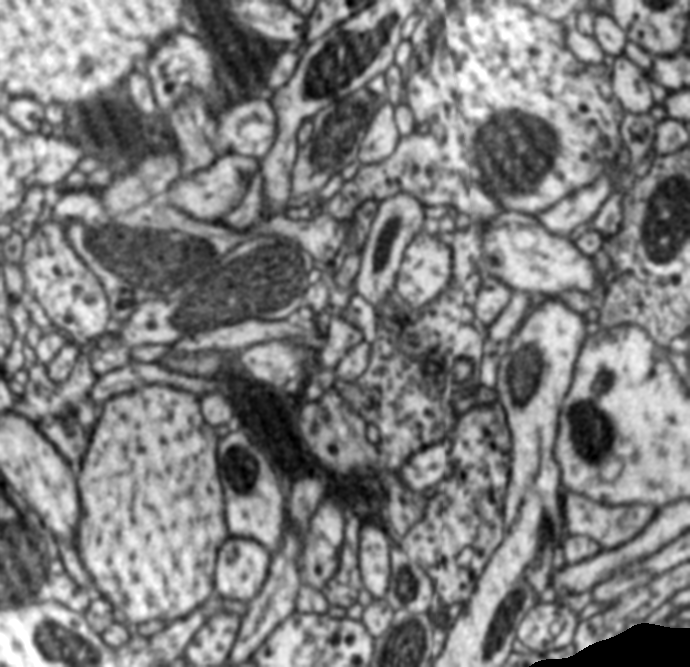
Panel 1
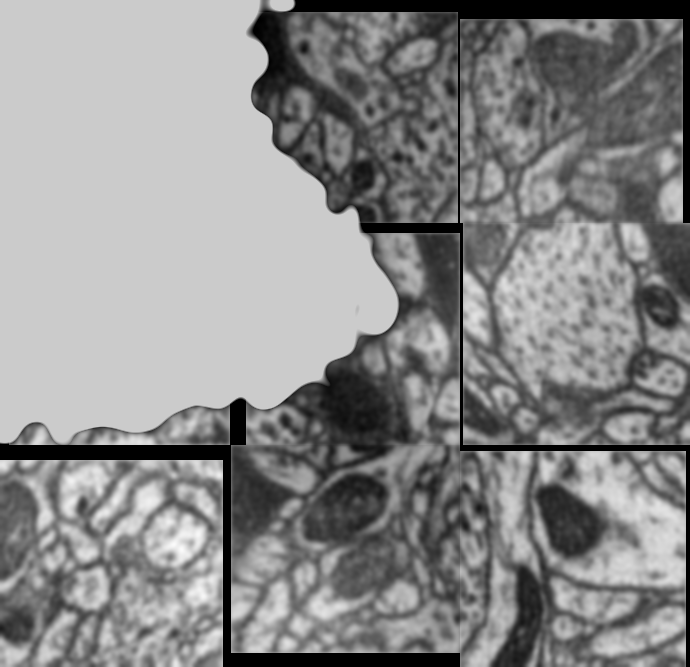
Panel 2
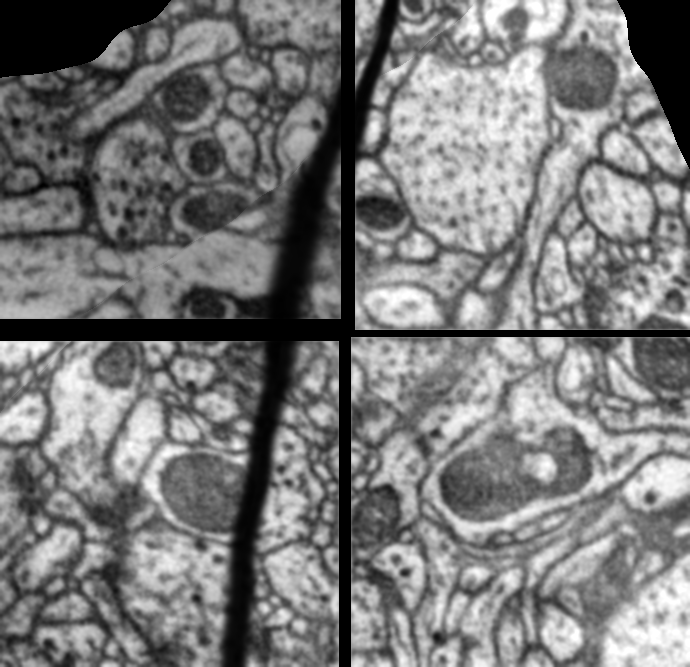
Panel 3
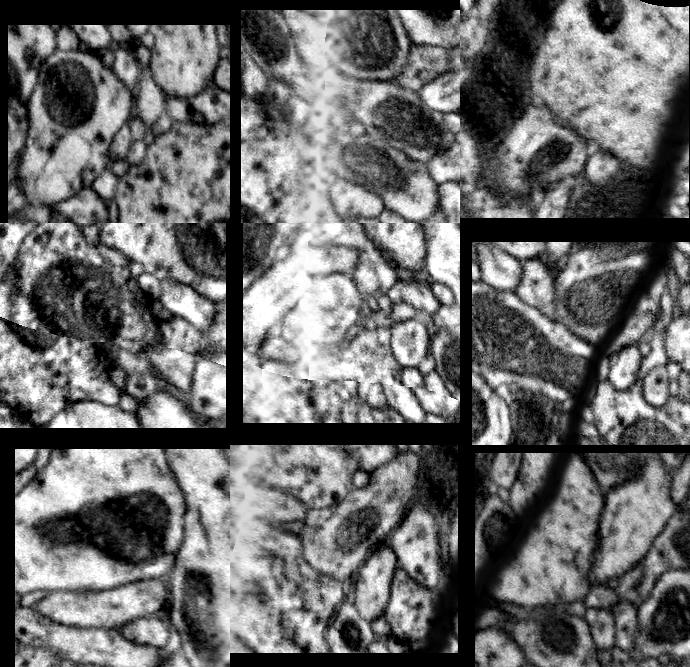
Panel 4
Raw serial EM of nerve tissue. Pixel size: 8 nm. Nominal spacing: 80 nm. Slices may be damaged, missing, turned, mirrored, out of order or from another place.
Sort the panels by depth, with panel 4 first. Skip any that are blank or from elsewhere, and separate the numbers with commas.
4, 2, 1, 3

